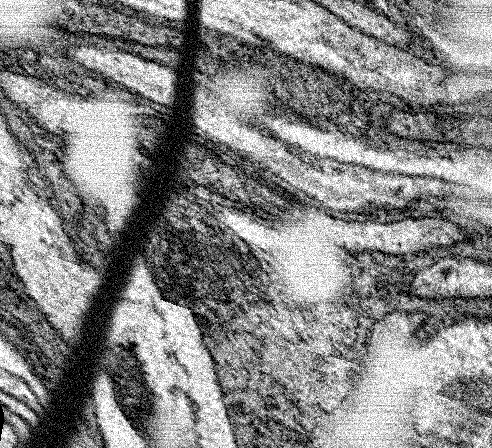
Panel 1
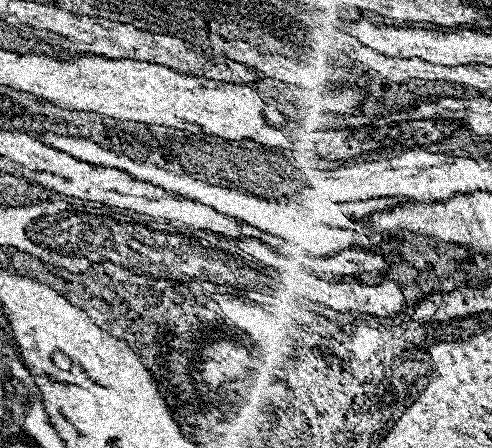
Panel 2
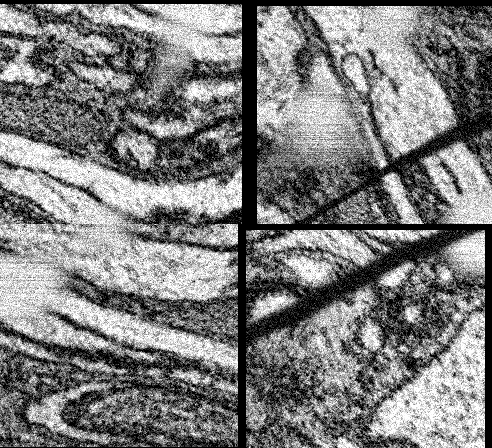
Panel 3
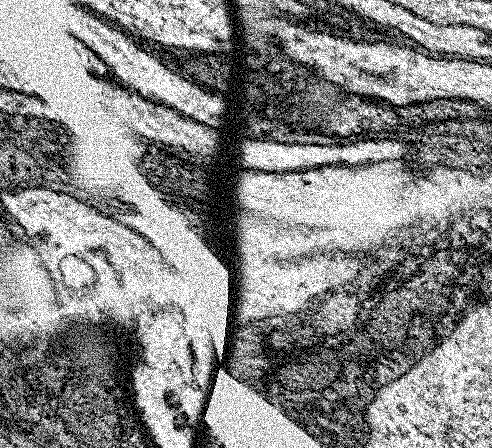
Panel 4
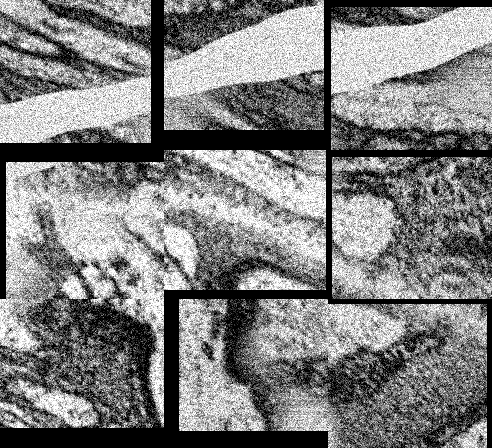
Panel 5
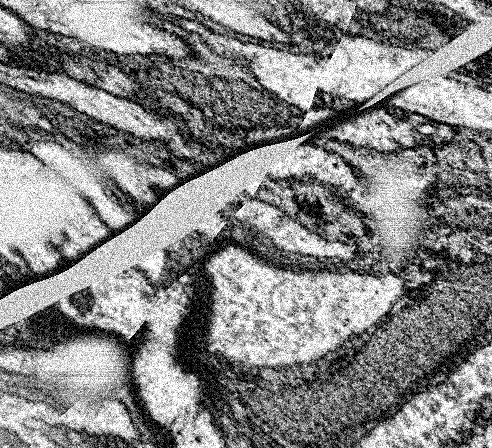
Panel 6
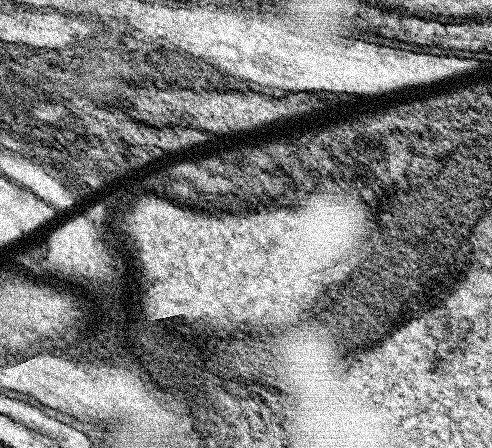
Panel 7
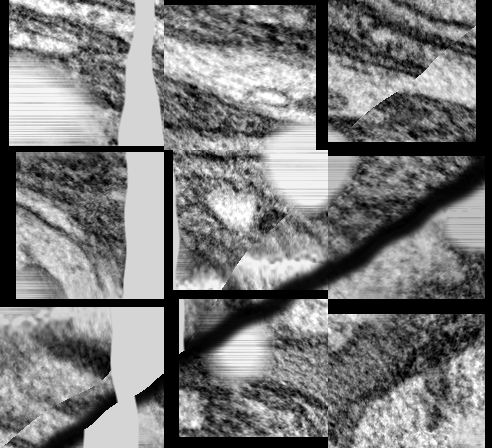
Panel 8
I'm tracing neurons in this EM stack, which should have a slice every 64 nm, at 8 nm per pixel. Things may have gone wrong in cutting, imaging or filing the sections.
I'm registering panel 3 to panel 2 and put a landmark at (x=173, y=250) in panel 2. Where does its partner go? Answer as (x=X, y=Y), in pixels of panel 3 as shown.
(x=221, y=418)

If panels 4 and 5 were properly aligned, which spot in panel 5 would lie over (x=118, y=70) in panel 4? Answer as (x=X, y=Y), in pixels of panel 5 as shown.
(x=104, y=60)

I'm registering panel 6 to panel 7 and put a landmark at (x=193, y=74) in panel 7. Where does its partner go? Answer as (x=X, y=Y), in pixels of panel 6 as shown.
(x=253, y=106)

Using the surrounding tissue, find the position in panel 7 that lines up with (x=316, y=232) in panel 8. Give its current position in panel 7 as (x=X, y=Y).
(x=228, y=175)

